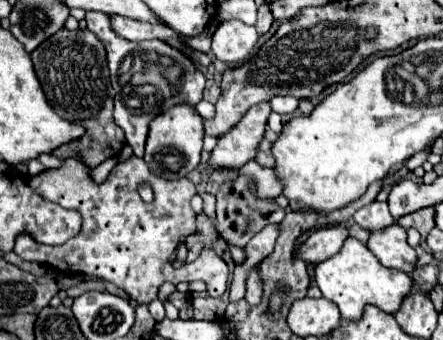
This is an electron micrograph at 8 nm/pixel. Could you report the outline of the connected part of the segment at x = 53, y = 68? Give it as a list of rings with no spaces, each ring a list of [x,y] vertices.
[[[66,27],[48,37],[40,47],[32,53],[32,63],[36,75],[42,83],[42,89],[54,107],[54,111],[66,119],[82,125],[86,135],[74,143],[58,147],[52,155],[56,157],[76,157],[90,169],[98,167],[110,157],[118,157],[122,147],[126,145],[124,131],[114,123],[114,89],[110,85],[108,65],[106,65],[106,51],[100,39],[92,31],[68,31]]]

